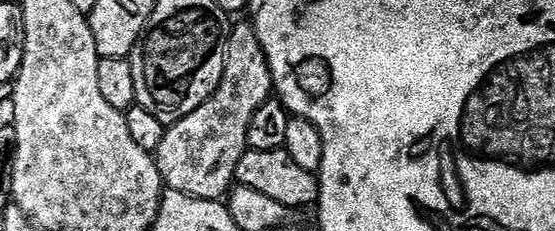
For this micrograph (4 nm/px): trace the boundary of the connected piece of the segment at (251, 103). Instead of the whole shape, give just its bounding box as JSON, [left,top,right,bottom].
[157,25,272,199]

